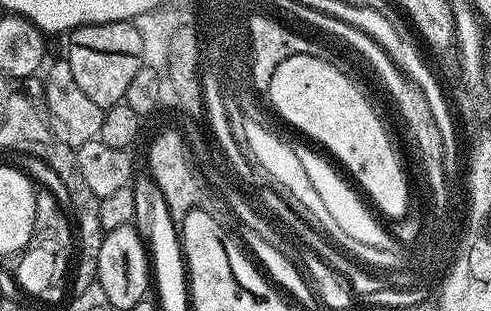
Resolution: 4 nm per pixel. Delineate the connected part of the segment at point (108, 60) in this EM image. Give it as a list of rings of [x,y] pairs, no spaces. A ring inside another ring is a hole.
[[[133,22],[110,23],[110,33],[114,37],[110,47],[90,47],[78,43],[76,37],[68,37],[68,49],[64,51],[64,57],[70,62],[72,77],[76,77],[76,85],[80,85],[84,94],[104,109],[115,107],[125,100],[128,84],[144,65],[143,32]]]

